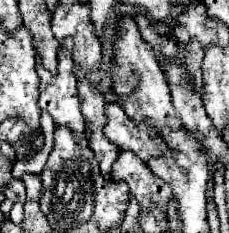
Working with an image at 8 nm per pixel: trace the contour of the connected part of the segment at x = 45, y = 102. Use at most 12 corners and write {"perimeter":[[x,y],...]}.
{"perimeter":[[71,38],[59,52],[57,74],[37,62],[39,108],[55,126],[83,138]]}

